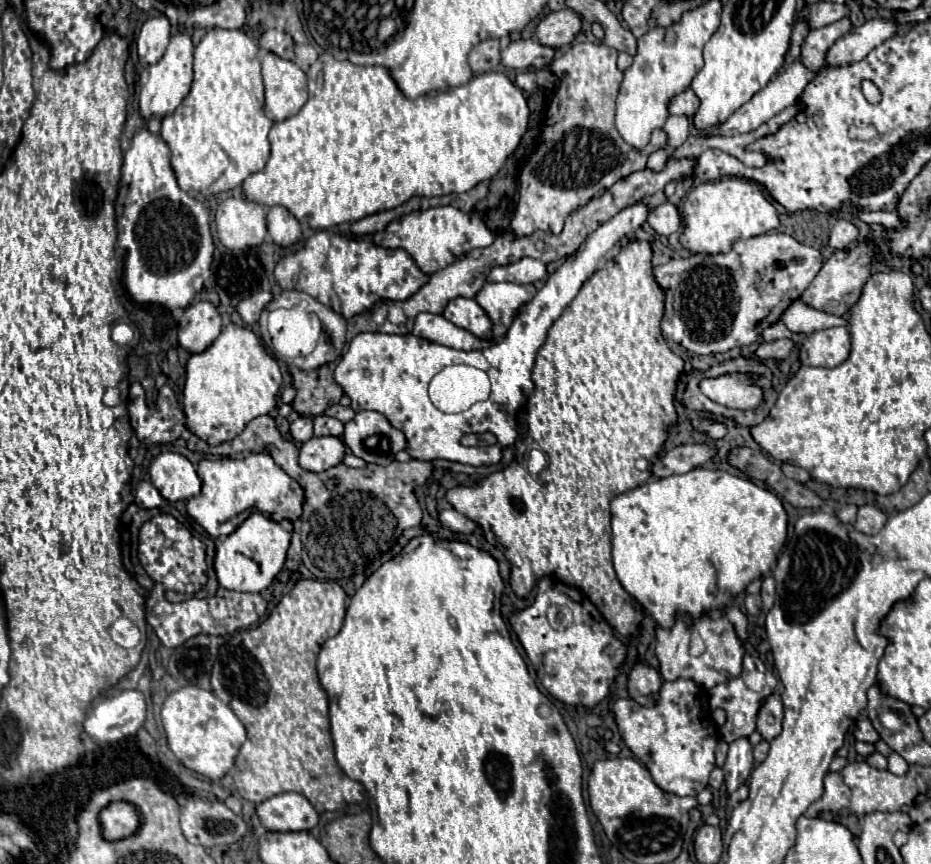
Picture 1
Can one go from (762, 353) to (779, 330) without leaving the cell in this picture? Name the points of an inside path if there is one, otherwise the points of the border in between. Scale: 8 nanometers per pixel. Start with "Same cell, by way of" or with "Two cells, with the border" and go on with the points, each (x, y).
Two cells, with the border (763, 342), (771, 343), (777, 341), (778, 339), (794, 338)

